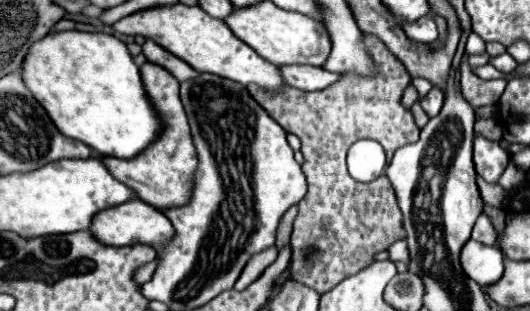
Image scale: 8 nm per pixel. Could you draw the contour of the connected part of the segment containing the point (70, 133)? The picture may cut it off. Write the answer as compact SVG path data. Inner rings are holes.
M54 31L48 33L48 37L44 37L44 41L36 41L36 45L32 45L32 49L28 49L28 57L24 57L24 65L22 65L22 75L24 75L24 85L28 87L28 91L32 95L36 95L36 101L40 101L40 105L44 105L48 117L52 117L54 125L60 129L60 133L64 133L66 137L78 139L84 145L92 147L94 151L98 151L100 155L106 157L120 157L120 159L130 159L134 155L138 155L142 149L146 149L162 131L162 123L160 117L156 115L156 111L152 109L144 89L142 89L142 79L140 79L140 71L132 59L132 55L128 53L126 45L116 39L114 35L106 35L106 33L82 33L82 31Z

